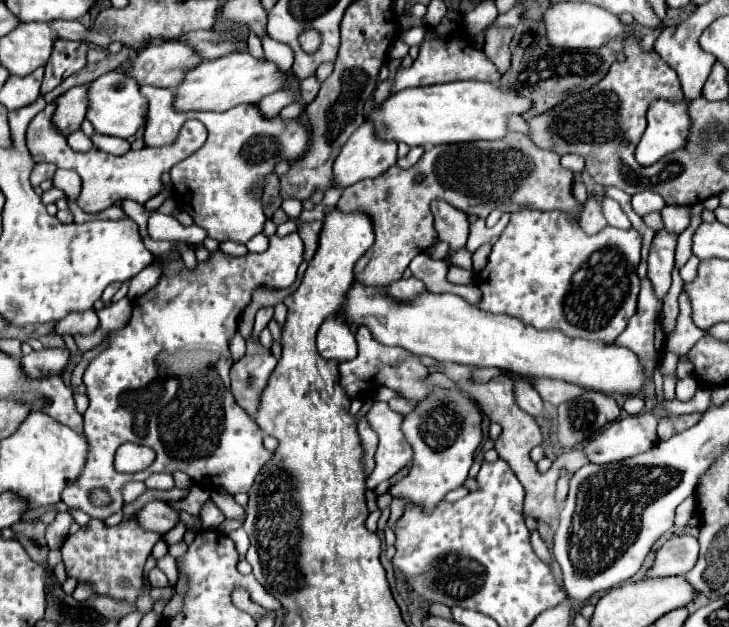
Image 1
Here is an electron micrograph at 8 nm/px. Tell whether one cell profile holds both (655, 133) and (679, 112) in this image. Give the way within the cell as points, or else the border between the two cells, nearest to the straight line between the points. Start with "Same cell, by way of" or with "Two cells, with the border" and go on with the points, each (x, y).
Same cell, by way of (666, 122)

